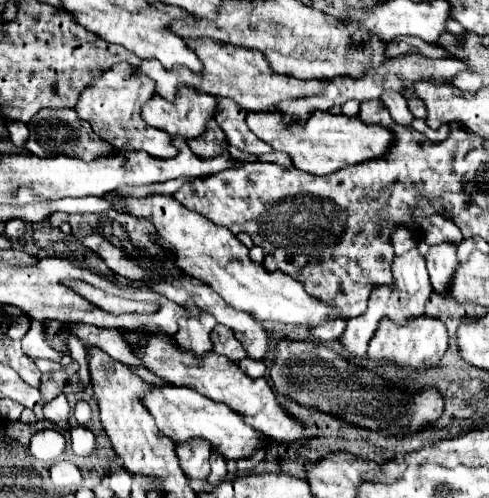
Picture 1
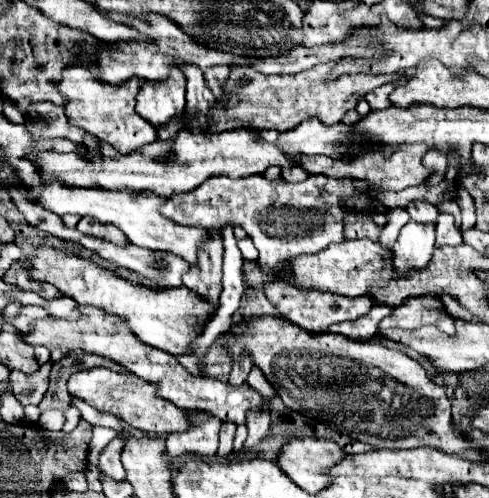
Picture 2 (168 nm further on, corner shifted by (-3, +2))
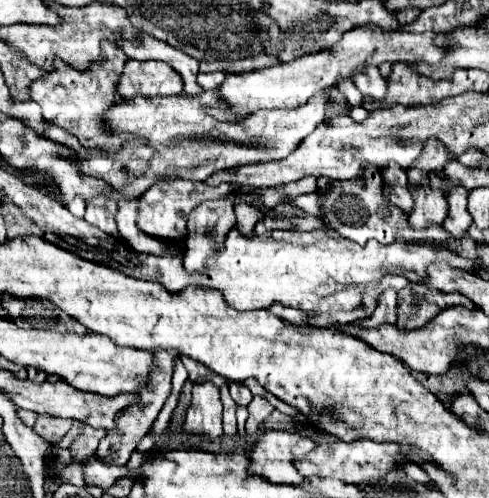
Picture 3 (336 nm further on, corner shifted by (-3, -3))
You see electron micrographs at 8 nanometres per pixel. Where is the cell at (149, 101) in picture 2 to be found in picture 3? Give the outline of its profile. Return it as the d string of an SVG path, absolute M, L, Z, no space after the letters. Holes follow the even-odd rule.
M128 59L126 67L124 67L124 77L120 77L120 97L132 99L136 95L142 97L162 97L162 95L182 95L184 91L184 83L182 77L164 61L136 61L136 59Z

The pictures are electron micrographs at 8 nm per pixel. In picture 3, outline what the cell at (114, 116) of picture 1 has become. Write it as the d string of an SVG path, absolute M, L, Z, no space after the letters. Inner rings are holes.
M102 41L102 51L108 53L106 59L100 63L94 63L84 73L80 73L80 71L72 69L70 65L66 65L64 61L56 59L54 71L50 71L48 77L36 79L32 83L32 101L36 101L42 107L42 115L50 123L54 123L54 125L66 129L68 133L76 135L82 145L86 145L86 147L94 145L94 147L102 147L106 151L120 151L124 141L136 139L136 135L132 135L132 133L108 135L106 123L100 115L118 103L118 95L116 95L118 79L122 75L122 69L124 69L128 57L124 55L124 51L120 47L114 47L110 41ZM110 53L120 53L120 55L110 55ZM106 77L108 77L108 81L106 81Z

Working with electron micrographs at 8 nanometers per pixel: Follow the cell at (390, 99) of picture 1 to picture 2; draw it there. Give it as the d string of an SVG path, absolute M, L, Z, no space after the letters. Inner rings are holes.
M386 84L386 86L380 86L380 88L372 90L372 92L368 92L364 98L368 100L368 104L370 104L372 110L382 110L382 108L390 106L388 96L390 96L392 90L394 90L394 84Z

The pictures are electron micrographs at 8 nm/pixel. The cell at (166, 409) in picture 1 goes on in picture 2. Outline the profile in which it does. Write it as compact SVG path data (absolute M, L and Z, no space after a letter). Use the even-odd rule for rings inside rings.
M90 368L80 370L70 376L68 380L68 392L86 404L94 406L100 412L114 414L116 418L124 420L126 424L146 430L150 436L168 436L172 432L182 432L190 426L190 412L176 408L172 402L160 398L156 394L156 384L138 380L130 374L120 374L108 368Z

